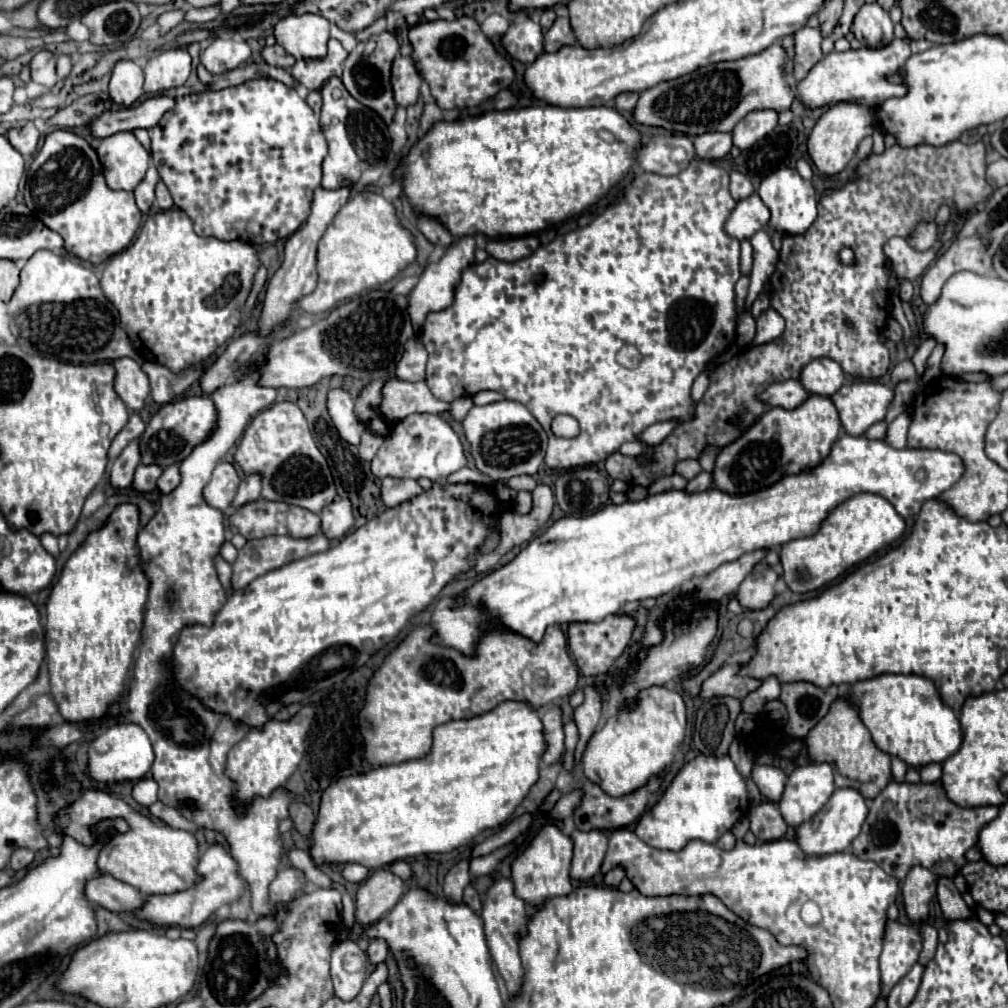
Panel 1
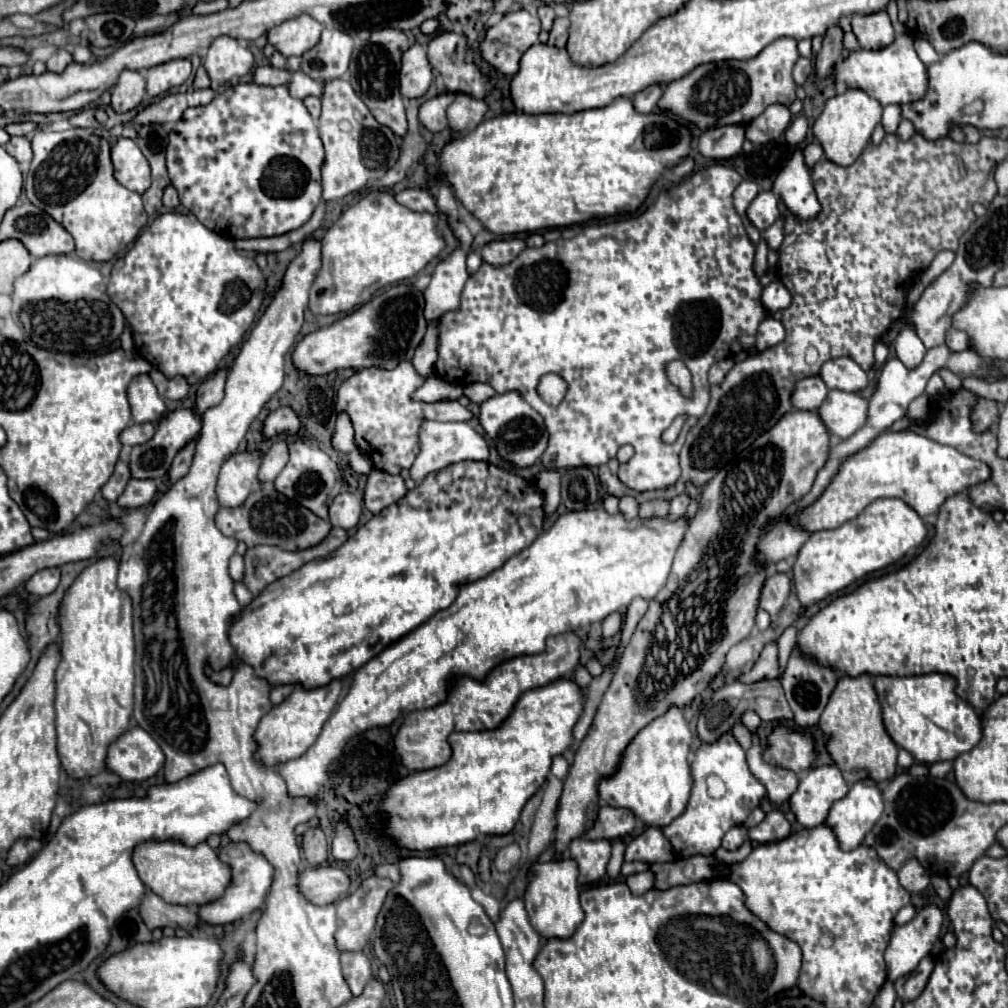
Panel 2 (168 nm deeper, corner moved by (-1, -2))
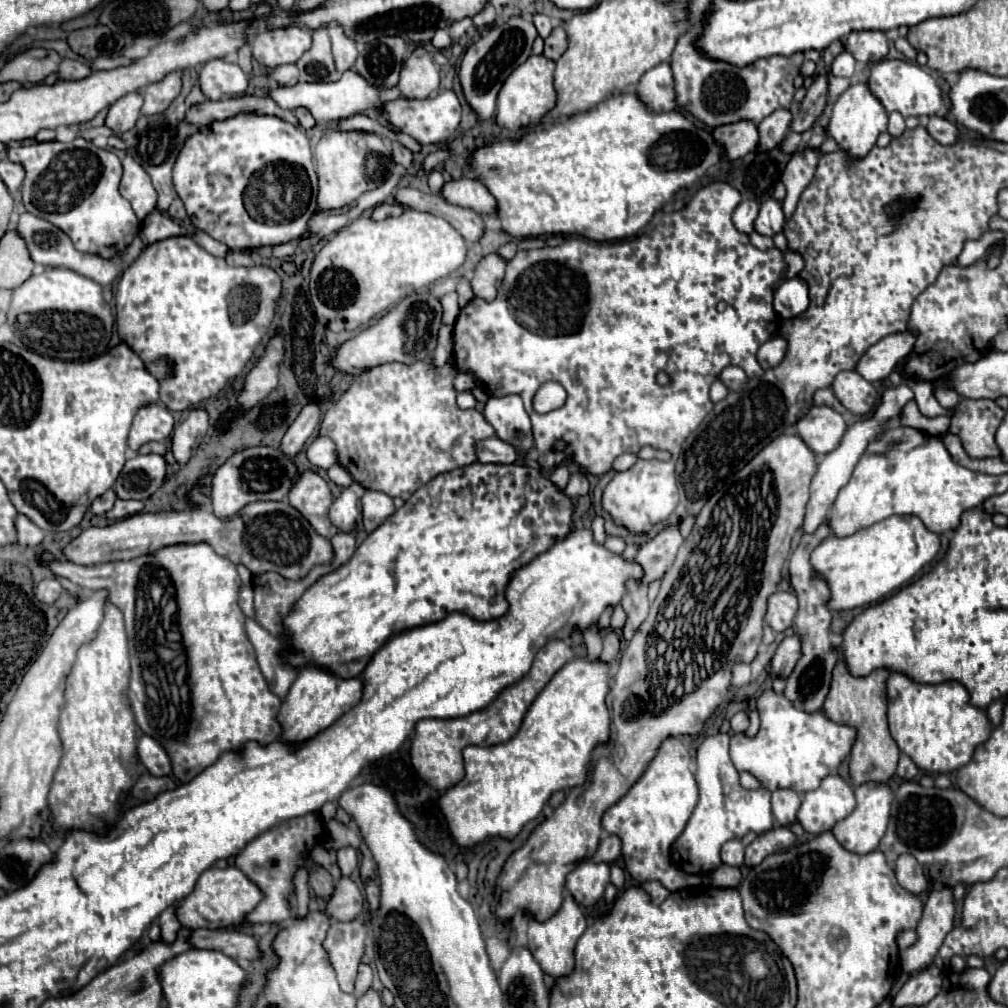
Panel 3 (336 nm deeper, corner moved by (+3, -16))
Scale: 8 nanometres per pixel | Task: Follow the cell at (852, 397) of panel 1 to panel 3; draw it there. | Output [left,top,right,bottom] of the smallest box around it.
[797,406,847,454]

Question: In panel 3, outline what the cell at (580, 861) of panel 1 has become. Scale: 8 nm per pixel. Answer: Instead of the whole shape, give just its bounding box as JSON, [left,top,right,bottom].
[567,860,609,906]

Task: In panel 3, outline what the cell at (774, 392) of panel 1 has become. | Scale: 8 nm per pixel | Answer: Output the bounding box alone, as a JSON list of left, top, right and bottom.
[813,388,847,414]

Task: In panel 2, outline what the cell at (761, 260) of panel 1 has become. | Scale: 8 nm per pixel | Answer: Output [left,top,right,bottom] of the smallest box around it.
[763,218,783,250]

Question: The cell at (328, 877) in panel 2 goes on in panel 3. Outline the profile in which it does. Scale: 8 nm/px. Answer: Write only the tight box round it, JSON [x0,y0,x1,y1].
[327,878,365,920]

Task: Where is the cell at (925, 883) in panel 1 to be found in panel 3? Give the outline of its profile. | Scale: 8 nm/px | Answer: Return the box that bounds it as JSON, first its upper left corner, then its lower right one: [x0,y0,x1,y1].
[895,854,927,894]

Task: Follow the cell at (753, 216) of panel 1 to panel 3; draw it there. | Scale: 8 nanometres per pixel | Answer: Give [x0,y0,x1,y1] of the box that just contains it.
[755,198,785,236]

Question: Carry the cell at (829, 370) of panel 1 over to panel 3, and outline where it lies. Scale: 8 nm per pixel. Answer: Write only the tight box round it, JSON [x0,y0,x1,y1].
[831,370,877,416]

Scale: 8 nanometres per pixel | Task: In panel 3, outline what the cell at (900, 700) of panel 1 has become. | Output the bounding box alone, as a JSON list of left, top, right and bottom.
[887,672,991,774]

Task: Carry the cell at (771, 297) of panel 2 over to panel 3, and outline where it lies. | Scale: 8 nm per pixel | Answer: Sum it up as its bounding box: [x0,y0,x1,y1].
[773,276,809,318]

